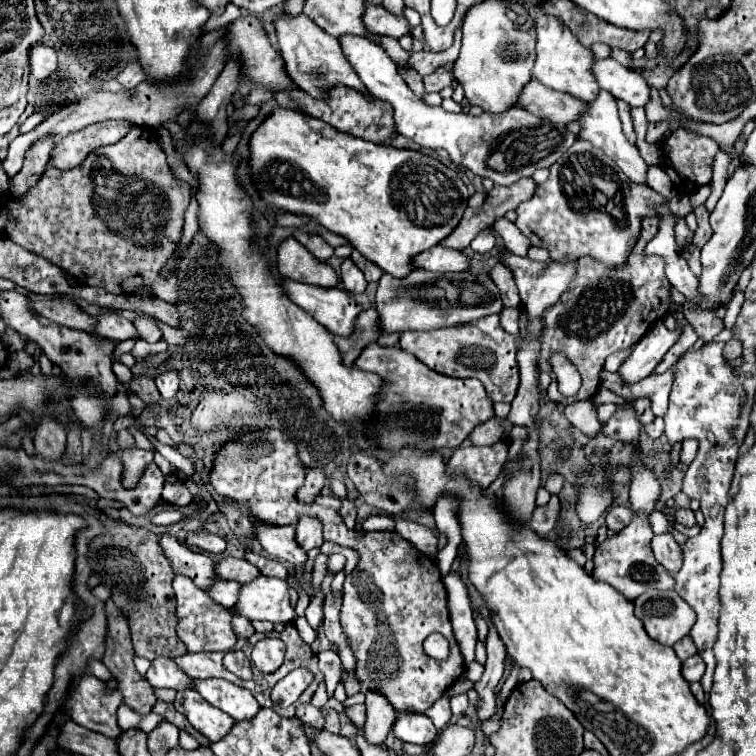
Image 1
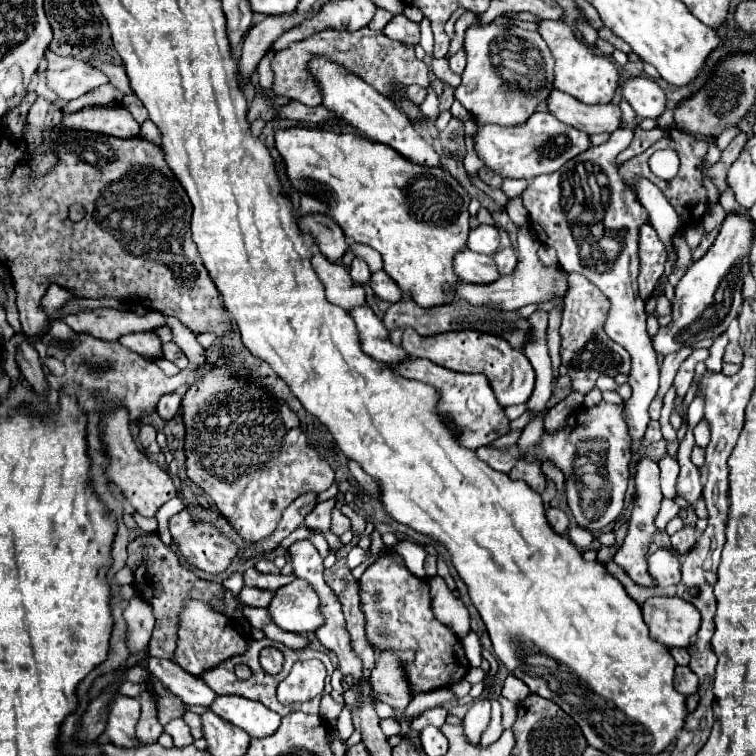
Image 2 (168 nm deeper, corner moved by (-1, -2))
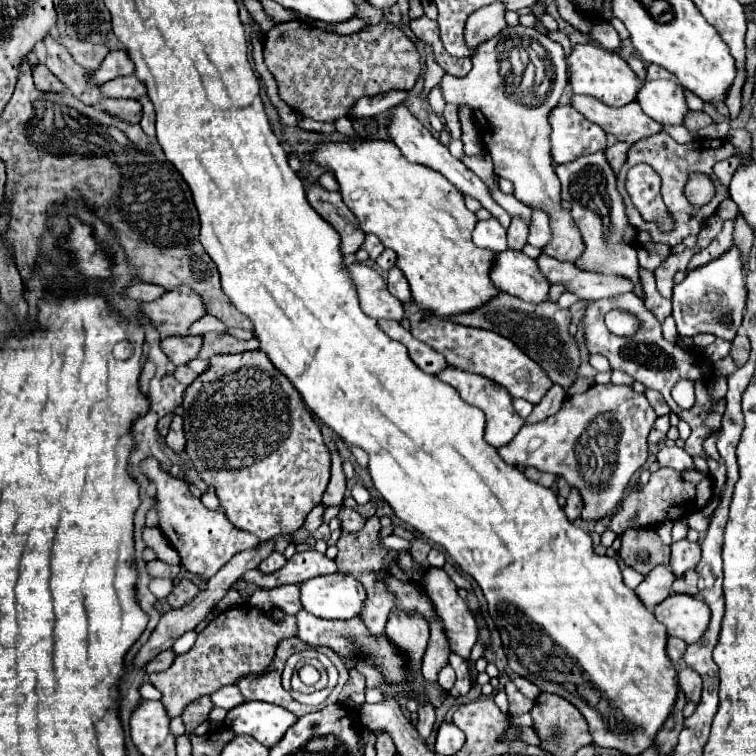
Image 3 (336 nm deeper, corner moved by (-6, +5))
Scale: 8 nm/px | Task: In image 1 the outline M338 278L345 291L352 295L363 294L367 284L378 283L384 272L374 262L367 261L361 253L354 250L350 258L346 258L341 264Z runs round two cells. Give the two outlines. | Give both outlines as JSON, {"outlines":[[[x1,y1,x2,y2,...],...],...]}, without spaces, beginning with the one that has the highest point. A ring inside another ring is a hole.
{"outlines":[[[354,250,350,255,350,260,358,266,358,268,363,272,365,280,367,283,376,282,380,280,384,272,375,265,374,262,367,261,367,259,362,256,361,253]],[[346,258,340,267,338,278,345,291,352,297,363,294,368,283,356,263,352,262,350,258]]]}

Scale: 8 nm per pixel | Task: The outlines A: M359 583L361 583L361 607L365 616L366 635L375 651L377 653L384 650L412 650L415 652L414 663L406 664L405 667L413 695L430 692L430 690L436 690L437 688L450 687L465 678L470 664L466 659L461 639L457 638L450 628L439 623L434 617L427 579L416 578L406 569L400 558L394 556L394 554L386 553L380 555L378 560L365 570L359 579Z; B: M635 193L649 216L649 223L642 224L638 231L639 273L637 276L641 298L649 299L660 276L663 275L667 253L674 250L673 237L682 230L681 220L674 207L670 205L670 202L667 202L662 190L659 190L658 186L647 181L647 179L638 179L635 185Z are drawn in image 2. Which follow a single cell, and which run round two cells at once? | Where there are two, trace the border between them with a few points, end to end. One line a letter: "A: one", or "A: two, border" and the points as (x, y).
A: one
B: two, border (649, 222), (658, 237), (667, 252)

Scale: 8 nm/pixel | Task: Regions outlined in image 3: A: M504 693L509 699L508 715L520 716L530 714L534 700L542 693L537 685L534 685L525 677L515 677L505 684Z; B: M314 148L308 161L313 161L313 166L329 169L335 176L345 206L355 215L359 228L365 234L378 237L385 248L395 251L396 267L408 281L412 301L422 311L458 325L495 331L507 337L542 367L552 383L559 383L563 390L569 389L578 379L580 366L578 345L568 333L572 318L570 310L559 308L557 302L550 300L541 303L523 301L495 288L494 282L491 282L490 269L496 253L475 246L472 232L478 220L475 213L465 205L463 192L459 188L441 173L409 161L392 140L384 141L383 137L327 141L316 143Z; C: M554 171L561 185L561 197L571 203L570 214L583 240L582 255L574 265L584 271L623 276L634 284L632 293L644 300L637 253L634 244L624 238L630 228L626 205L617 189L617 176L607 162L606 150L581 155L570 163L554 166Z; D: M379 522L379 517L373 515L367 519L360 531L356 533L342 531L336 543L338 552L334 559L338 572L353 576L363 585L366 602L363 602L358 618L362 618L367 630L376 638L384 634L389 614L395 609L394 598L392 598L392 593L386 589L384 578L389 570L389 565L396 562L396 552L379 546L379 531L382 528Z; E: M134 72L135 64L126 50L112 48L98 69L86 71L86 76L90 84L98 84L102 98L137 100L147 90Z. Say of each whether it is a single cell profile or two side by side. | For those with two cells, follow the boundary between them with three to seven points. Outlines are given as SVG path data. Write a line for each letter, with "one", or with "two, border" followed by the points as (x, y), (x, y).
A: two, border (512, 681), (521, 692), (533, 700)
B: two, border (500, 291), (479, 306), (471, 310), (449, 315), (446, 318)
C: one
D: one
E: two, border (133, 74), (118, 76), (98, 85)

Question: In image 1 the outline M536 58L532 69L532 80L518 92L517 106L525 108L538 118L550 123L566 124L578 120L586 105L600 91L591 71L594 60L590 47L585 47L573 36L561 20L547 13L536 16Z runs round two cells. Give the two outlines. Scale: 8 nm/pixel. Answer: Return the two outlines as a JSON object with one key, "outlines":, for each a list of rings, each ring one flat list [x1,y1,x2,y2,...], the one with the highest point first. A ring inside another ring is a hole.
{"outlines":[[[541,12,536,17,534,20,537,28,534,46,536,58,532,69,532,79,538,80,548,88,565,92,578,100,584,100,588,104,598,96,600,91,591,71,594,57,590,47,579,43,569,28,566,28,565,24,555,16]],[[532,79,518,92,516,105,540,119,550,120,550,123,568,125,569,122,578,120,587,104,584,100,548,88]]]}

